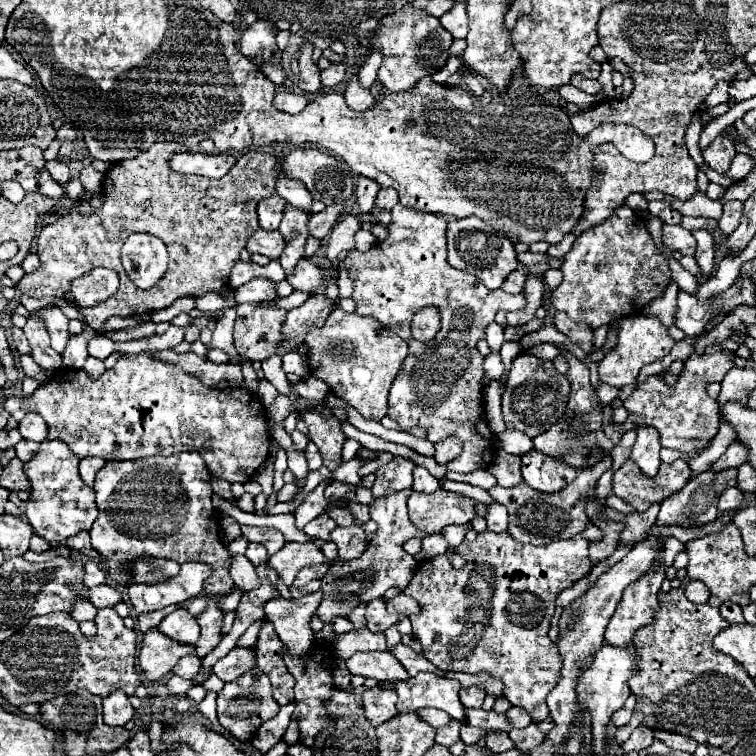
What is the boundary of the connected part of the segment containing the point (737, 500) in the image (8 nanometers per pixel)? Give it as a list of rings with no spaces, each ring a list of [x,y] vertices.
[[[727,488],[719,498],[719,510],[739,510],[743,504],[743,492],[739,488]]]

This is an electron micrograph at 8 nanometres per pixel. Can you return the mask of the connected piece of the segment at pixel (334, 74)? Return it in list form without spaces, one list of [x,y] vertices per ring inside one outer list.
[[[335,62],[335,64],[331,64],[331,68],[321,72],[321,84],[325,88],[337,86],[343,78],[345,78],[345,64],[343,62]]]

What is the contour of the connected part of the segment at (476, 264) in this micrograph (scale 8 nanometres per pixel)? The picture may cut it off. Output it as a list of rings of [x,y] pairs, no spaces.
[[[453,218],[447,224],[447,246],[449,264],[457,270],[465,270],[477,276],[487,288],[501,288],[505,278],[515,270],[515,248],[509,238],[491,226],[483,224],[479,218]]]

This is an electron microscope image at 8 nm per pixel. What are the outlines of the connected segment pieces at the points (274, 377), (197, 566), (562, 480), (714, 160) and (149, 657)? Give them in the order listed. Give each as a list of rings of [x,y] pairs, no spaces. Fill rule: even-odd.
[[[275,354],[275,356],[267,358],[265,362],[262,362],[261,368],[263,372],[265,372],[265,378],[267,378],[273,386],[277,386],[277,390],[279,390],[281,394],[289,394],[289,380],[287,380],[283,368],[281,368],[281,356]]]
[[[186,562],[175,578],[159,584],[129,584],[129,602],[135,614],[153,612],[169,604],[181,604],[203,590],[203,582],[211,576],[211,566],[203,562]]]
[[[531,450],[523,456],[523,480],[531,488],[539,492],[559,492],[563,490],[573,478],[577,476],[577,470],[569,468],[567,464],[561,464],[537,450]]]
[[[727,132],[719,134],[705,150],[703,150],[703,160],[717,170],[719,174],[725,172],[725,168],[729,168],[729,160],[735,156],[735,146],[733,140],[727,136]]]
[[[149,628],[141,642],[139,666],[145,672],[147,680],[159,680],[169,674],[179,658],[187,654],[195,654],[195,646],[181,644],[169,636],[165,636],[159,628]]]

